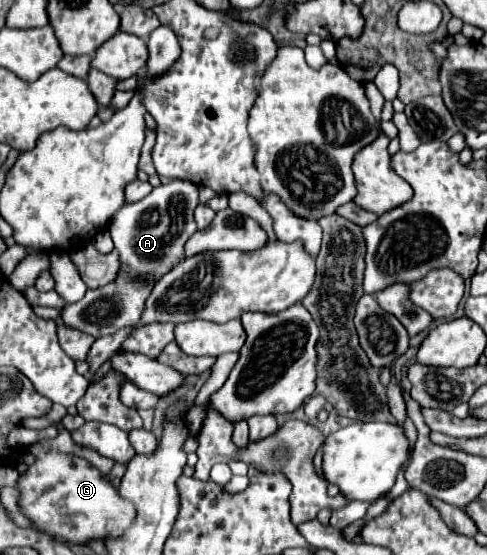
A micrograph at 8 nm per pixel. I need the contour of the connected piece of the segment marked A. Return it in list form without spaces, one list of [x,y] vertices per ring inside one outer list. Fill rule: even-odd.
[[[170,180],[154,188],[146,198],[124,204],[108,224],[114,248],[120,254],[122,270],[118,276],[70,306],[64,306],[62,322],[74,326],[94,338],[108,336],[120,328],[134,326],[142,318],[146,298],[152,294],[154,284],[184,260],[186,242],[198,232],[194,222],[194,208],[198,206],[198,186],[186,180]],[[152,278],[152,280],[150,280]]]

